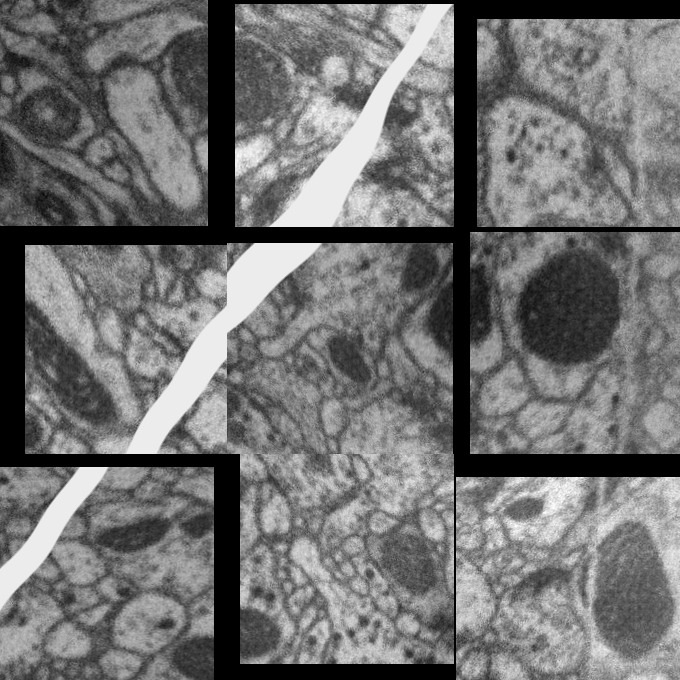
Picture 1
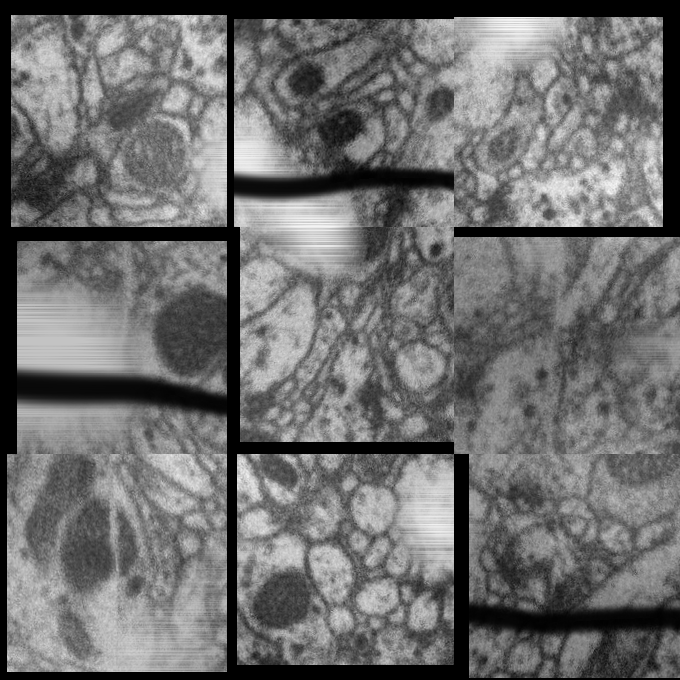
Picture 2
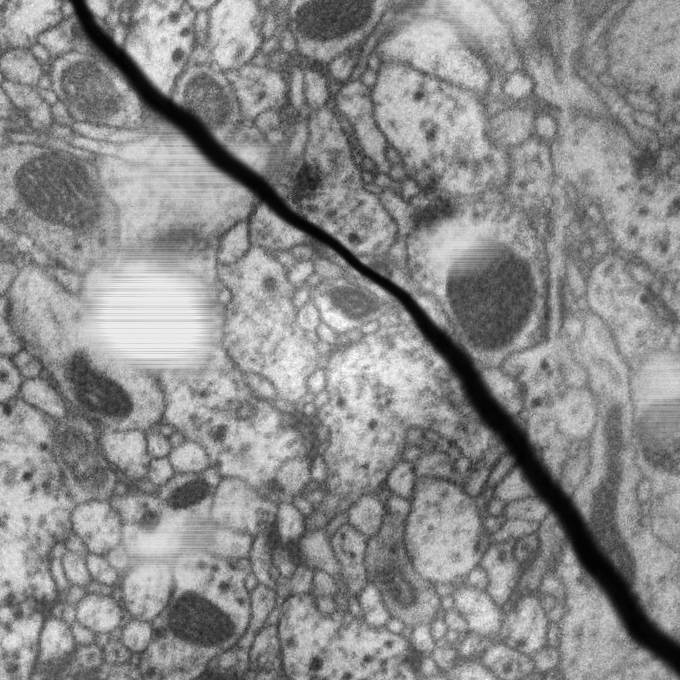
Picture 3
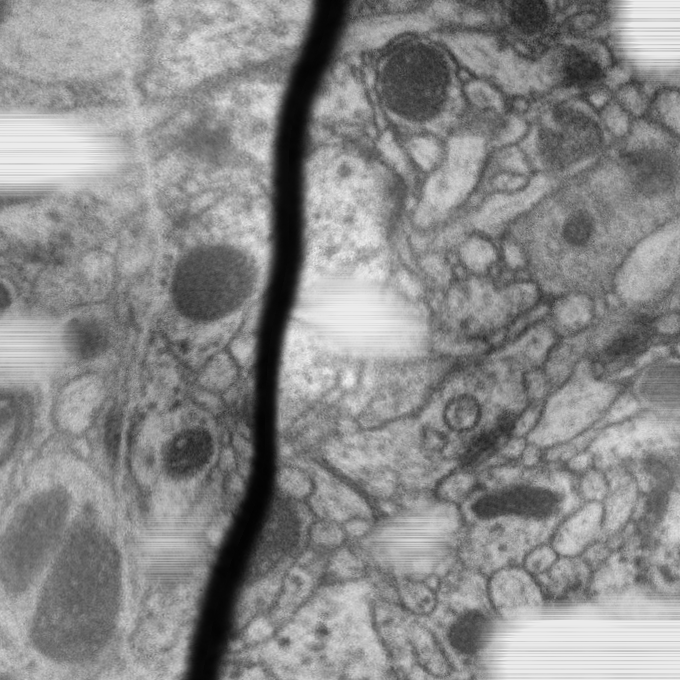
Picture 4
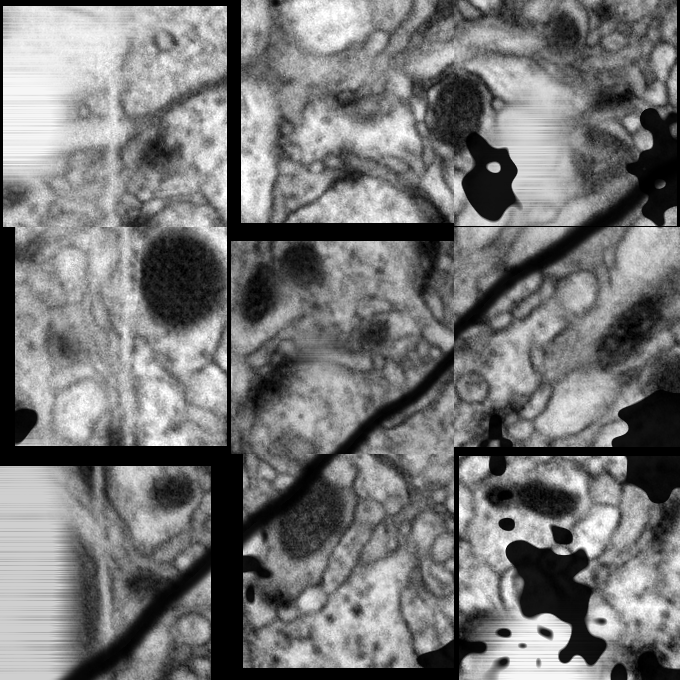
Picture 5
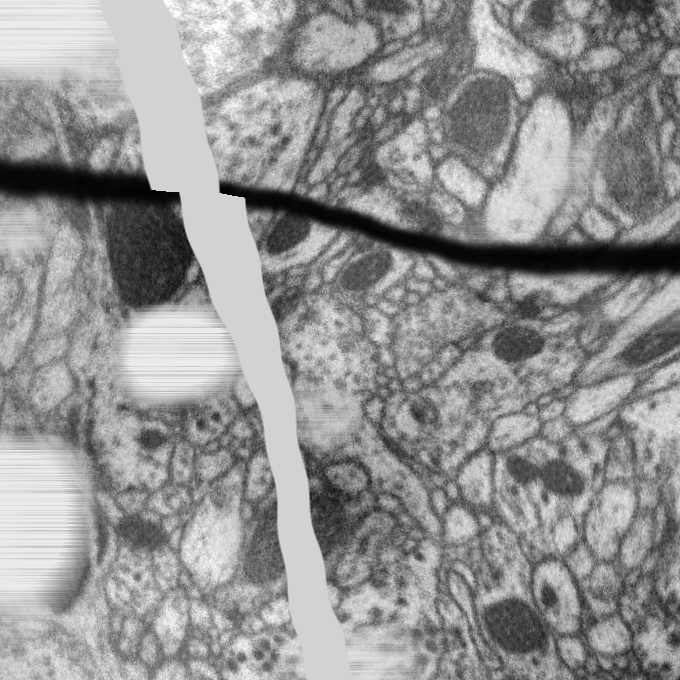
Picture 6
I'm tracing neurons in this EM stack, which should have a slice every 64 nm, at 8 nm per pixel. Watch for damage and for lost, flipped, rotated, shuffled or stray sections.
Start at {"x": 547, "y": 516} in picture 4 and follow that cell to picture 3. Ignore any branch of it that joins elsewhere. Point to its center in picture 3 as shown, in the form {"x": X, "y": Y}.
{"x": 156, "y": 527}

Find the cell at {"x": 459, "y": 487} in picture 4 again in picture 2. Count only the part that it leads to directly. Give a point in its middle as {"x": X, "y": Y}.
{"x": 525, "y": 658}

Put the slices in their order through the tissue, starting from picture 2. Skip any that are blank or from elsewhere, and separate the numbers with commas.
2, 3, 6, 1, 5, 4

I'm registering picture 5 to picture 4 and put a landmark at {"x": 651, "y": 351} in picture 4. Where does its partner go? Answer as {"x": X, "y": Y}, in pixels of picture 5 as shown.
{"x": 656, "y": 338}

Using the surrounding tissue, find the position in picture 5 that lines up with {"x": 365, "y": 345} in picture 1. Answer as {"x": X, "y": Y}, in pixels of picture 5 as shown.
{"x": 349, "y": 320}

